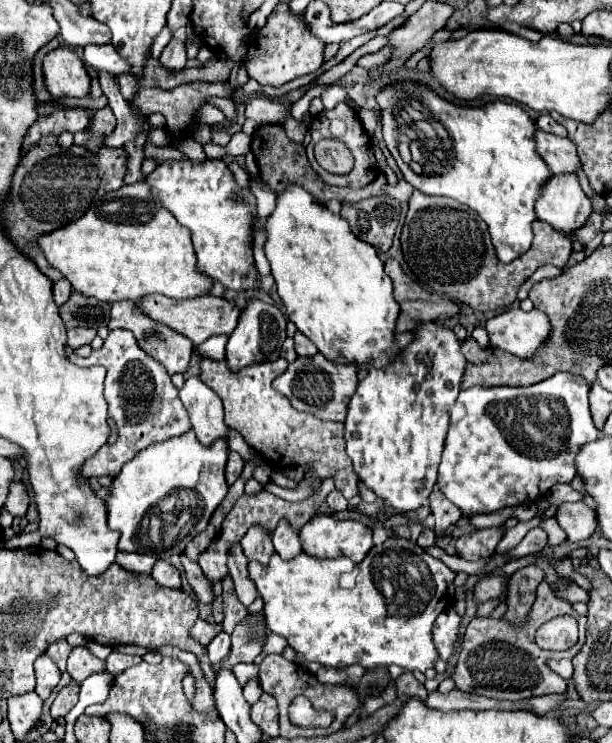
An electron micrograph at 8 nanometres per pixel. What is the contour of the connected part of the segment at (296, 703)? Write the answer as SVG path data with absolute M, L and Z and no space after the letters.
M300 695L289 706L289 720L299 726L329 726L333 722L333 712L321 712L311 706L311 702Z

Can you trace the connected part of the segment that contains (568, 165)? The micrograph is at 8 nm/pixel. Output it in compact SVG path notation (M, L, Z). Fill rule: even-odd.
M535 130L537 152L543 156L553 174L575 174L581 168L575 144L569 138Z

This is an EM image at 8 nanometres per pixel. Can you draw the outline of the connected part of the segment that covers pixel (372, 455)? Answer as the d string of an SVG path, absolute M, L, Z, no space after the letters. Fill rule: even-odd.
M423 324L415 330L415 340L403 350L399 360L389 364L389 368L369 372L369 376L359 382L345 418L347 454L357 478L387 506L399 512L411 512L427 504L437 482L437 460L441 460L445 428L449 424L447 404L457 400L463 370L465 358L461 358L461 340L453 330L443 324Z

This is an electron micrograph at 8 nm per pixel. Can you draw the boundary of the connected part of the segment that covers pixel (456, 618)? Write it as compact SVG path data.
M455 608L445 610L445 612L435 620L433 640L435 640L435 648L441 660L449 660L449 658L451 658L451 654L453 654L451 650L453 650L453 644L455 644L459 634L460 622L461 616L457 614Z

